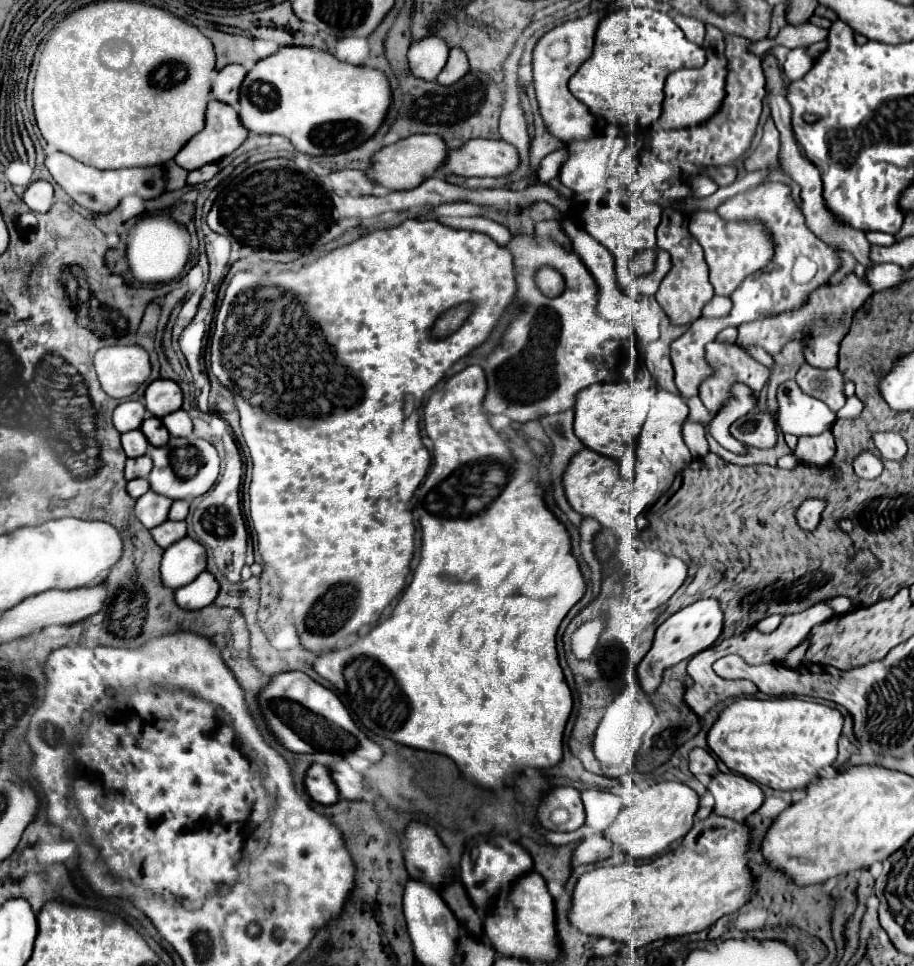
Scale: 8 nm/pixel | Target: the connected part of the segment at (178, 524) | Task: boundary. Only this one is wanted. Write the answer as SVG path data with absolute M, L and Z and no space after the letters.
M165 521L165 523L157 525L157 527L153 527L151 535L153 535L155 543L159 543L159 547L167 549L169 545L173 545L175 541L179 541L181 537L187 535L185 521Z

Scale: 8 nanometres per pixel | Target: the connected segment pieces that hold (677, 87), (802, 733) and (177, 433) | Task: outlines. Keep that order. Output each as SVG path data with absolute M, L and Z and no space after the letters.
M707 27L705 35L705 49L707 49L707 63L701 69L681 69L673 71L673 75L665 81L665 101L663 113L653 125L655 131L669 131L669 129L689 129L705 123L711 119L717 109L721 109L725 97L725 35L717 27Z
M743 697L723 709L707 733L707 743L731 771L755 783L791 791L807 787L819 769L835 761L841 729L843 713L831 705L793 697Z
M183 409L167 415L163 419L163 423L169 429L171 437L191 437L193 435L193 421L191 421L191 417Z

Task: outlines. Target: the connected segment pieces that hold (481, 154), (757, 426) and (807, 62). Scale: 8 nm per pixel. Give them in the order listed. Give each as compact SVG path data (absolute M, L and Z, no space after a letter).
M471 139L461 149L449 153L445 169L451 169L455 175L461 177L505 177L517 169L519 155L511 143L493 141L493 139Z
M751 411L731 425L731 433L743 445L771 449L777 443L777 419L765 411Z
M793 49L789 51L787 61L783 63L783 71L789 81L797 81L811 69L811 65L813 65L813 59L805 55L805 49Z

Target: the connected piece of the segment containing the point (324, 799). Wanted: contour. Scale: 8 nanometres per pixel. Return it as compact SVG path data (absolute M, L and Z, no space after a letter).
M313 763L305 775L305 791L313 801L321 805L333 805L339 799L339 791L329 775L329 769L317 763Z

